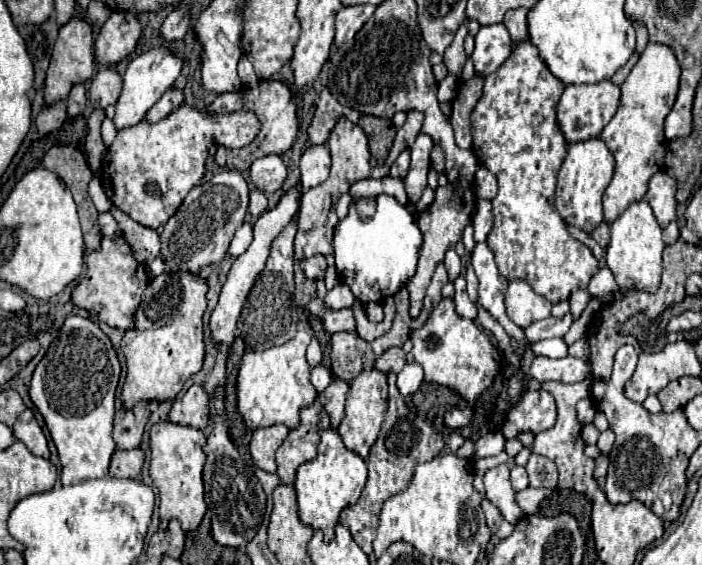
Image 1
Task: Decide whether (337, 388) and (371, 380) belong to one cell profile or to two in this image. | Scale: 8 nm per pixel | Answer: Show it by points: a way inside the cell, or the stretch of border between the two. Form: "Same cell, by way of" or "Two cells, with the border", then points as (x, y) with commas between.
Two cells, with the border (337, 430), (337, 428), (340, 426), (340, 423), (342, 422), (342, 419), (345, 417), (345, 402), (349, 391), (349, 384)

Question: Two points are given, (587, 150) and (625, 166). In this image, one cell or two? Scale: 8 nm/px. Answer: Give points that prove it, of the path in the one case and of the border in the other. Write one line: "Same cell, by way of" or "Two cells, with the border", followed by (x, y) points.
Two cells, with the border (600, 138), (612, 152), (615, 161), (614, 176), (602, 197), (603, 222)

